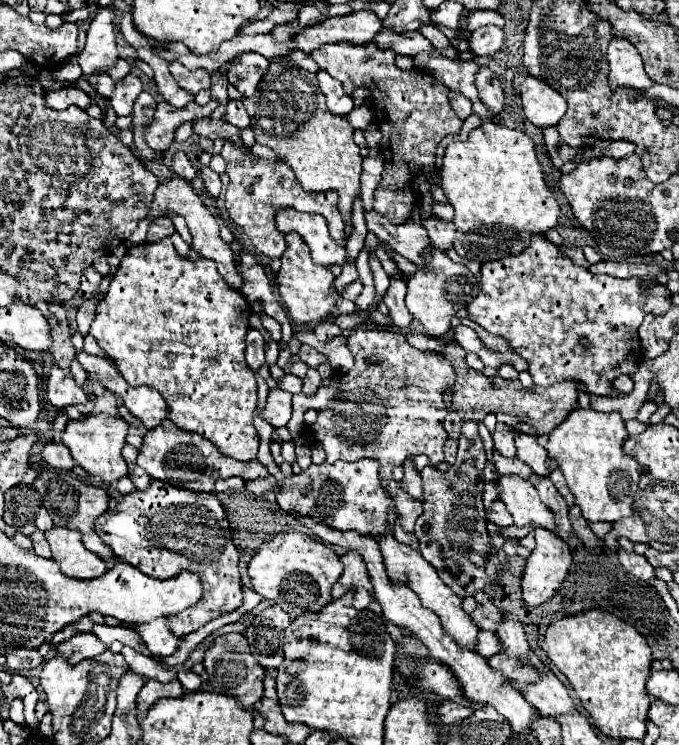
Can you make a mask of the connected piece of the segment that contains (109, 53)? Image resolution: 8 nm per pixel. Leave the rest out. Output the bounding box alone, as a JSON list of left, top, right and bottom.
[78,14,118,76]

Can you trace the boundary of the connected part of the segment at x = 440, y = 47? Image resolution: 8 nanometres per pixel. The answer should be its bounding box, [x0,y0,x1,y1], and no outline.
[420,26,458,60]

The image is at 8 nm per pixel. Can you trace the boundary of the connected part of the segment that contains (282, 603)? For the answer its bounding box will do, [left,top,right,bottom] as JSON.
[248,530,342,618]

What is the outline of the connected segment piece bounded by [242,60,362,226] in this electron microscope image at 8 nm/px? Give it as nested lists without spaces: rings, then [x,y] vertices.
[[[270,62],[270,72],[258,84],[258,92],[250,98],[242,98],[244,108],[250,116],[250,128],[256,134],[256,142],[272,148],[296,174],[296,180],[308,192],[324,192],[336,190],[338,192],[338,206],[342,212],[344,222],[352,224],[352,202],[360,192],[360,172],[362,172],[362,156],[360,148],[354,144],[354,126],[346,122],[342,116],[334,116],[326,108],[326,100],[318,88],[316,76],[302,68],[290,68],[290,64]]]

